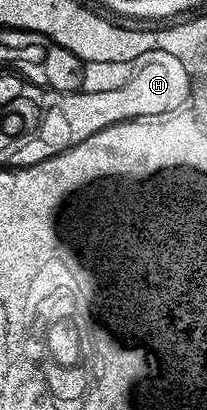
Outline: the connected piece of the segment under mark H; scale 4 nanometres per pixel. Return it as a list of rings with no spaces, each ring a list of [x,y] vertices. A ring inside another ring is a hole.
[[[152,49],[139,55],[132,62],[133,74],[122,85],[113,85],[110,89],[97,89],[94,93],[74,91],[62,93],[53,103],[53,113],[45,121],[45,133],[41,133],[41,145],[29,147],[23,151],[23,159],[32,165],[50,161],[55,155],[91,139],[99,131],[124,121],[139,121],[147,115],[163,115],[180,109],[189,99],[189,76],[187,67],[175,55],[167,51]]]

